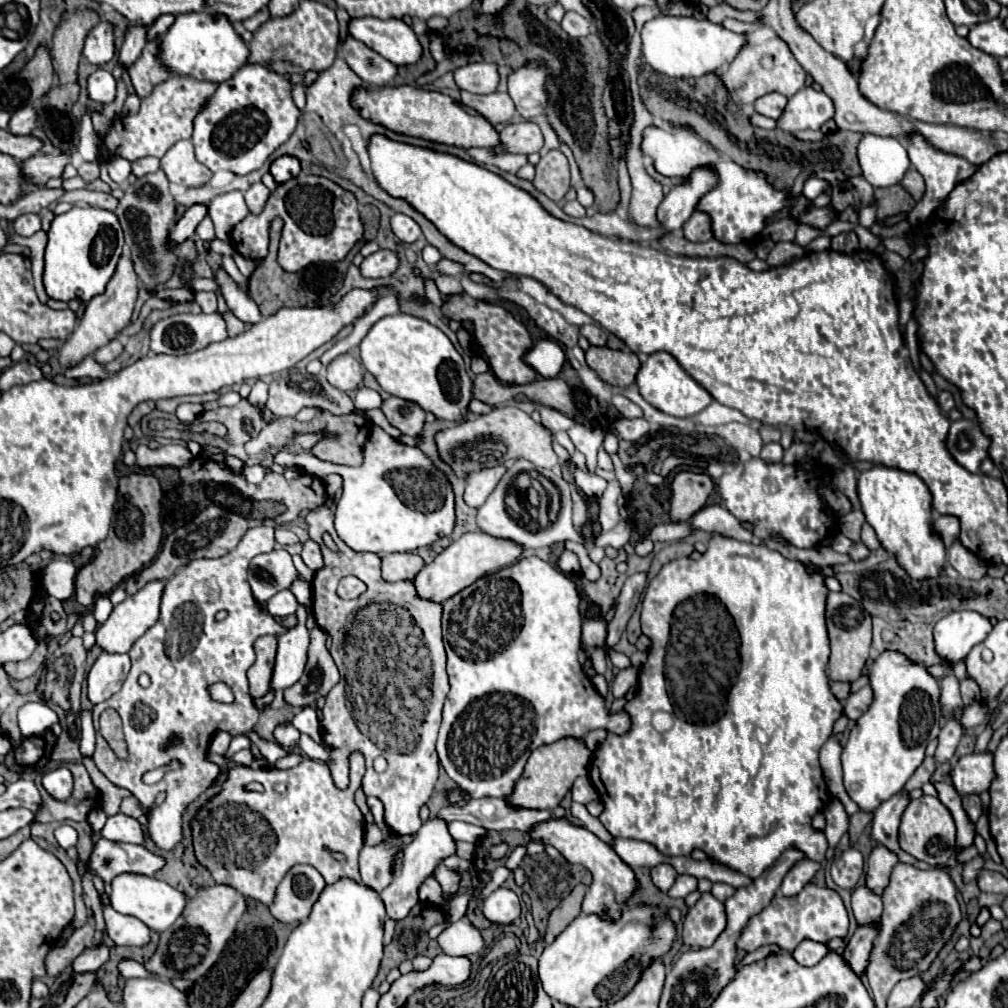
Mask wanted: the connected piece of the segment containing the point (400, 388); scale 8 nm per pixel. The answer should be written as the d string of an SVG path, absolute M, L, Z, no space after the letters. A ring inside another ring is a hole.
M397 313L377 321L371 327L371 331L365 335L359 347L361 347L363 365L389 395L401 397L405 401L413 401L423 411L433 413L437 419L443 419L443 421L463 421L469 415L467 407L469 407L469 401L473 399L473 381L467 375L463 357L459 355L459 351L453 347L453 343L441 329L433 327L423 319Z

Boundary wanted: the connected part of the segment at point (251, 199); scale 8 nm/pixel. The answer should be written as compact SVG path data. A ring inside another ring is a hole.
M259 181L259 183L253 183L247 191L245 191L245 203L249 207L251 213L261 213L265 203L269 199L269 189Z

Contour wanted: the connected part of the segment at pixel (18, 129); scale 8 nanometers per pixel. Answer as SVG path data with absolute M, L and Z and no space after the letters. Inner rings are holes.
M21 107L19 111L13 113L13 117L9 121L9 131L27 135L35 129L35 123L37 123L37 111L33 107Z

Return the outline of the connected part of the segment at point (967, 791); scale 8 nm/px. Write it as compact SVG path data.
M971 753L957 761L951 769L951 781L957 793L961 795L979 795L987 791L991 781L995 779L993 773L993 755L991 753Z

